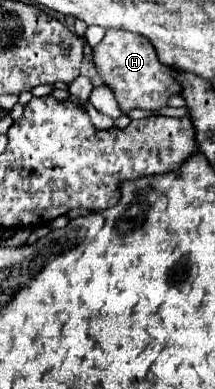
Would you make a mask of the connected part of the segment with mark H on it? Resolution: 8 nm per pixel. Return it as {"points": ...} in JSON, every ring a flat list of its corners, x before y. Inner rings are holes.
{"points":[[115,29,107,31,101,43,93,47,93,63,103,83,115,93,123,113,129,113,133,109,159,111,167,105,169,97,181,95,183,91,183,85,177,81,179,73,159,63,155,49,147,39,143,39,143,35]]}

